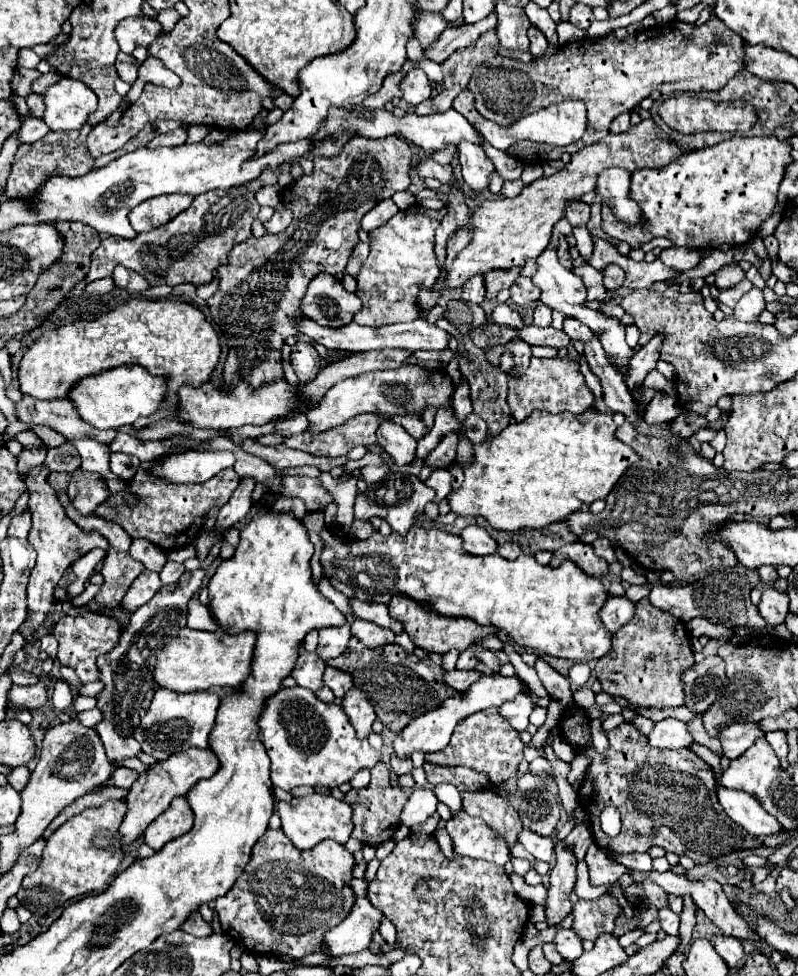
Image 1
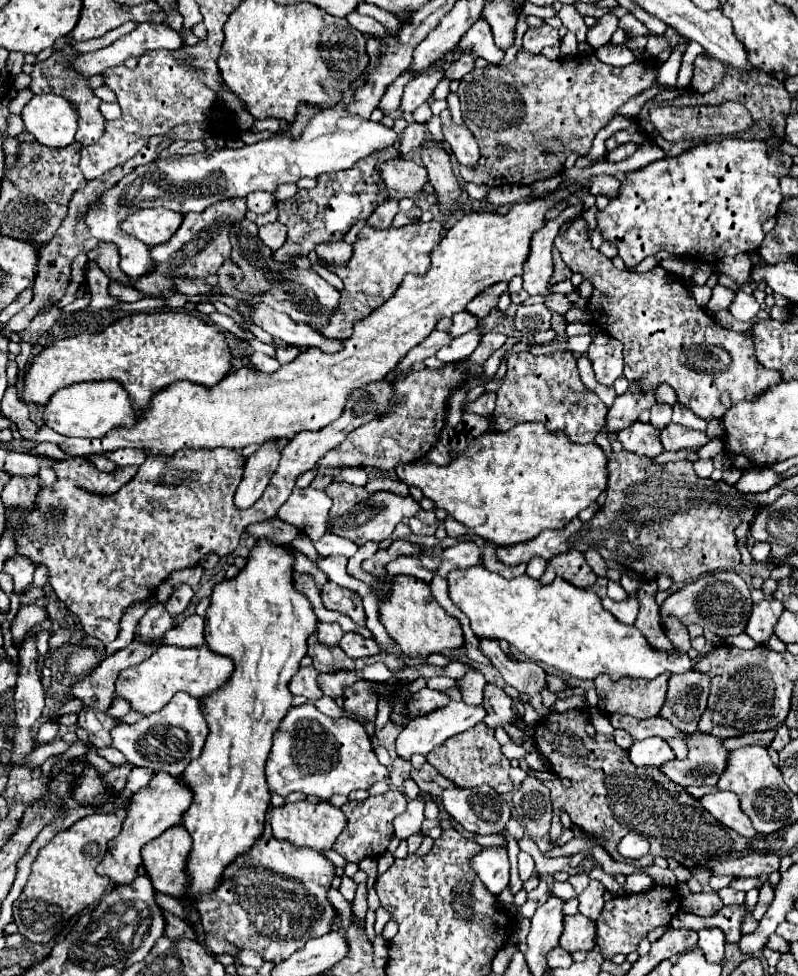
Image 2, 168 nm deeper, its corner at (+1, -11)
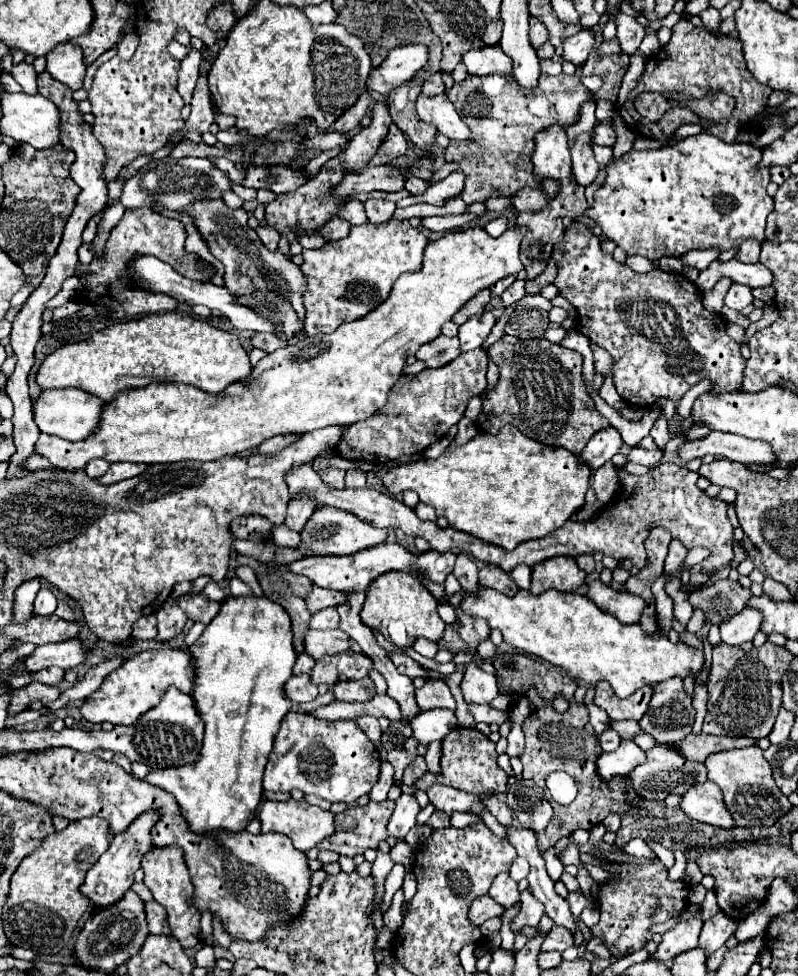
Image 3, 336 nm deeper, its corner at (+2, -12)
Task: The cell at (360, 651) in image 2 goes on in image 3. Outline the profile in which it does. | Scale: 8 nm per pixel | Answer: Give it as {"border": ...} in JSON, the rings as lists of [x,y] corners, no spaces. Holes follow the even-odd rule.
{"border":[[[309,630],[305,650],[315,660],[321,656],[337,656],[337,652],[351,650],[351,638],[343,630]]]}

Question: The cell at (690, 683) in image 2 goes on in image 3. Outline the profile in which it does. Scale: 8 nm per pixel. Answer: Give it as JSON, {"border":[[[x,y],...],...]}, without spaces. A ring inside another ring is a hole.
{"border":[[[663,680],[655,686],[647,714],[639,720],[641,728],[661,744],[683,740],[693,726],[695,708],[683,688],[683,680]]]}

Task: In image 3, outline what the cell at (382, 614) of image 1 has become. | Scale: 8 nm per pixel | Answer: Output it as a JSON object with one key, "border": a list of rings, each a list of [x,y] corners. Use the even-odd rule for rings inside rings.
{"border":[[[313,586],[311,594],[309,594],[309,600],[307,600],[307,606],[309,610],[315,614],[323,608],[337,608],[341,604],[347,602],[347,594],[345,592],[335,592],[335,590],[325,590],[325,588],[319,588],[319,586]]]}

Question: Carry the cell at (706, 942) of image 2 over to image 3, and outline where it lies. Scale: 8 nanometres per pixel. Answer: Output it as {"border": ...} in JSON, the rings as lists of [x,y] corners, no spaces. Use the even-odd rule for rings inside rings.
{"border":[[[717,912],[709,922],[703,924],[701,936],[699,936],[699,948],[703,948],[705,956],[711,956],[717,948],[721,948],[729,936],[737,930],[737,920],[731,920],[731,916]]]}

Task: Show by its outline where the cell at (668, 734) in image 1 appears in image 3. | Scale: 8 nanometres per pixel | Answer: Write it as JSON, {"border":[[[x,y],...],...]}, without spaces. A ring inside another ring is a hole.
{"border":[[[623,740],[617,752],[605,752],[597,760],[597,770],[603,780],[611,780],[617,774],[629,774],[633,768],[643,764],[647,752],[639,748],[633,740]]]}

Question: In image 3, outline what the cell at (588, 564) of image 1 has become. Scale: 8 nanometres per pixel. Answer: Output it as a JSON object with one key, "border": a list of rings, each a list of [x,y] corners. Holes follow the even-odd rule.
{"border":[[[555,556],[533,566],[531,594],[541,594],[549,588],[557,588],[561,592],[575,592],[579,586],[585,584],[585,576],[587,574],[575,564],[575,558]]]}

